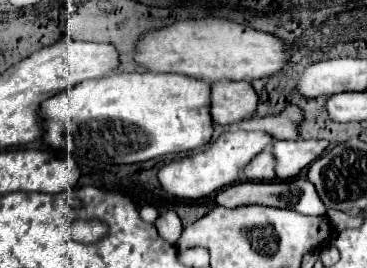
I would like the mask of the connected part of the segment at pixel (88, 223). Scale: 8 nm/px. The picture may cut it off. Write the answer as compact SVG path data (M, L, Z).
M76 220L73 225L73 239L81 243L94 243L107 233L108 227L97 220Z

